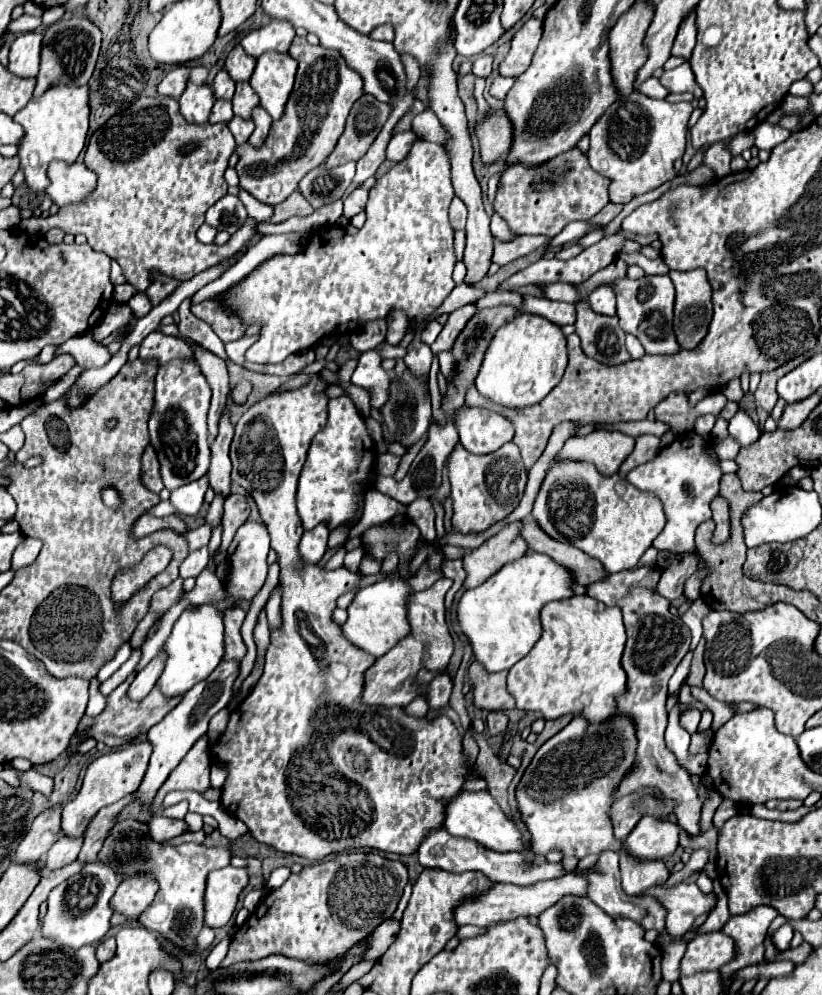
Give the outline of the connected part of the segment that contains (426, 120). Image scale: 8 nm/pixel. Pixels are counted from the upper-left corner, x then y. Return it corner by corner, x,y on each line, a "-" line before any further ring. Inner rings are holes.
425,110
421,114
417,114
413,118
413,132
429,142
437,142
437,144
445,144
445,140
449,138
449,134
445,132
445,128
439,124
439,120
435,118
435,114
431,110

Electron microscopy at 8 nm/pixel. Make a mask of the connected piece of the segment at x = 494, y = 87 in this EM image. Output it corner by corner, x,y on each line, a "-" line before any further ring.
502,76
496,78
490,87
490,94
494,98
504,99
508,91
515,83
516,79
517,78
511,78
511,77
508,78
508,77
502,77

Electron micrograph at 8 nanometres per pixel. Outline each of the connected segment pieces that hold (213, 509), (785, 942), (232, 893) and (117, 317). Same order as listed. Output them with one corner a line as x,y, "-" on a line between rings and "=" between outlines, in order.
215,496
213,504
209,506
209,512
207,512
207,524
211,524
211,528
215,528
221,522
221,514
223,514
223,498
=
785,924
779,930
775,930
773,934
769,934
769,938
771,938
771,944
775,946
777,952
785,952
785,950
789,950
789,944
793,938
793,928
789,924
=
225,866
209,872
205,890
205,924
209,928
221,928
231,920
247,880
247,868
=
115,304
111,308
111,312
105,314
105,318
95,324
95,328
91,330
91,336
93,336
95,342
101,342
109,334
113,334
119,326
125,326
125,324
129,324
133,320
135,320
133,312
131,312
131,308
127,304

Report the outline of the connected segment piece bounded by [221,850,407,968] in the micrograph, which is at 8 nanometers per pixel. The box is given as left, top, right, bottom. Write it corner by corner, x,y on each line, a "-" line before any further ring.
375,850
369,854
343,852
337,854
333,860
305,866
299,874
291,874
279,890
269,892
263,898
263,902
257,906
251,918
237,930
235,938
231,938
229,952
221,966
229,968
229,964
261,960
271,954
283,954
293,960
305,960
307,964
331,964
333,960
345,956
345,952
353,948
357,942
367,938
373,932
373,928
377,928
377,924
393,916
405,884
407,868
401,862
383,858

